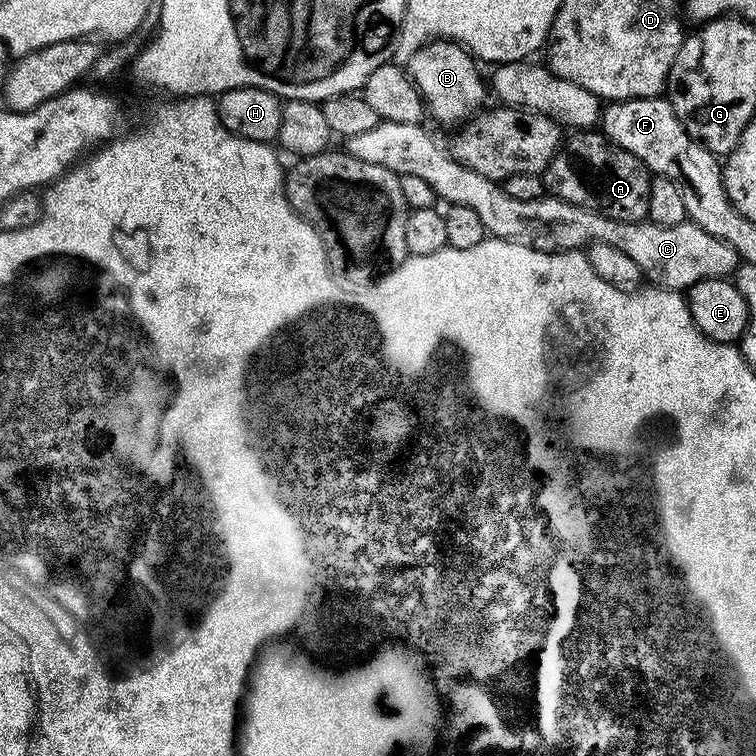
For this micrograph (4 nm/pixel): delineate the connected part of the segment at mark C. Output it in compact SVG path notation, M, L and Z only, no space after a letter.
M381 120L374 130L347 137L346 150L362 162L374 162L374 166L386 166L395 176L415 174L430 185L430 190L445 205L467 206L482 218L485 233L502 240L514 240L534 250L543 252L570 252L595 244L597 240L610 246L618 246L638 265L641 277L648 276L653 285L673 290L687 290L694 282L706 278L731 277L738 267L738 257L729 244L714 234L706 234L702 226L685 222L678 226L658 226L651 222L631 224L611 220L602 214L594 214L582 206L574 206L557 196L542 195L534 202L521 202L510 198L497 181L482 178L474 170L462 166L447 147L444 148L424 128L415 122L390 122Z

